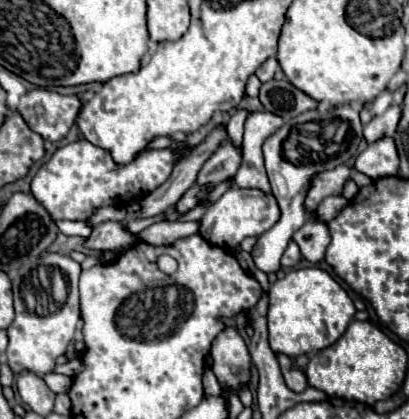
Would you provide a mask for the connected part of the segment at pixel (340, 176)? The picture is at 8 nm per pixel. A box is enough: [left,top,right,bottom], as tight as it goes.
[304,166,350,212]

